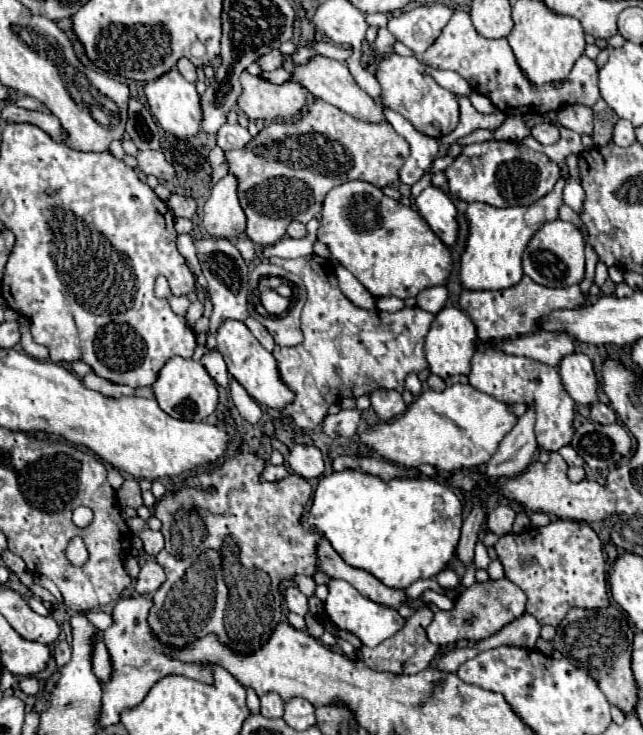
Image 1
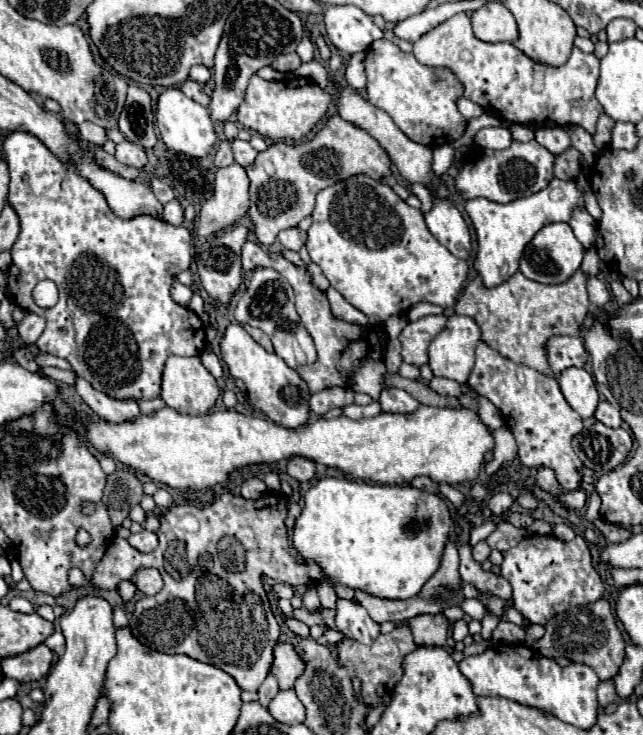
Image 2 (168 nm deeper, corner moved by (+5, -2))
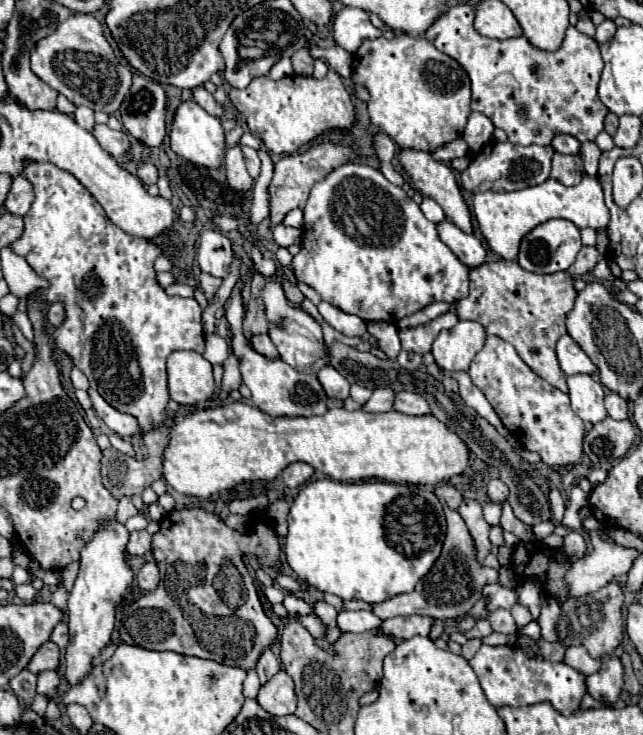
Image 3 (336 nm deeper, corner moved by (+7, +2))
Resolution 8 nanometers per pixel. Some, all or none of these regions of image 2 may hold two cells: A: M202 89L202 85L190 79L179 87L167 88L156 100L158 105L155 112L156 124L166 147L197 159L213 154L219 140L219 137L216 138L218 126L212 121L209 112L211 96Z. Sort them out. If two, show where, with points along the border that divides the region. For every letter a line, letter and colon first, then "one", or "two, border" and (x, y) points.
A: two, border (179, 87), (184, 94), (208, 109)

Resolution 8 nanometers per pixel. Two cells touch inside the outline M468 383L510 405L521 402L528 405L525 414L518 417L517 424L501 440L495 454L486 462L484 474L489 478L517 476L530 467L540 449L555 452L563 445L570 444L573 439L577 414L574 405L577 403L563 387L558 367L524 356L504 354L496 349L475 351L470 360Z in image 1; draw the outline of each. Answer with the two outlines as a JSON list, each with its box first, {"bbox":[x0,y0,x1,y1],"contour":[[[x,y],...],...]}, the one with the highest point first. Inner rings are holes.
[{"bbox":[468,349,577,452],"contour":[[[487,349],[485,352],[475,351],[470,360],[468,383],[477,390],[486,392],[493,398],[501,399],[502,402],[510,405],[521,402],[526,405],[533,404],[537,416],[534,432],[539,450],[555,452],[563,445],[570,444],[573,439],[577,414],[574,411],[574,405],[577,403],[563,387],[558,367],[524,356],[504,354],[496,349]]]},{"bbox":[484,404,539,479],"contour":[[[530,404],[525,414],[518,417],[517,424],[501,440],[492,458],[486,462],[484,474],[491,479],[514,477],[530,467],[539,451],[534,432],[536,419],[535,407]]]}]

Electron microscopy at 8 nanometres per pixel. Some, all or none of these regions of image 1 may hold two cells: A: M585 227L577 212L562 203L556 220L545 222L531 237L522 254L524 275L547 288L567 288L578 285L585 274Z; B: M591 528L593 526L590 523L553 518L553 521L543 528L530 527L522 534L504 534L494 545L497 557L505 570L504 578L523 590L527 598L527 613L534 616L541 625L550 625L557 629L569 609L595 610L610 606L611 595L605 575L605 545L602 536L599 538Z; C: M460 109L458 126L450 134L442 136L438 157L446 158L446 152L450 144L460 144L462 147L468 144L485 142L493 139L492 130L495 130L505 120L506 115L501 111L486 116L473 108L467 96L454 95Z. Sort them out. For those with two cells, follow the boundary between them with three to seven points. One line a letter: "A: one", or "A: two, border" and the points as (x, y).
A: two, border (558, 216), (564, 221), (570, 221), (583, 235)
B: one
C: two, border (491, 131), (479, 127), (459, 137), (456, 142)

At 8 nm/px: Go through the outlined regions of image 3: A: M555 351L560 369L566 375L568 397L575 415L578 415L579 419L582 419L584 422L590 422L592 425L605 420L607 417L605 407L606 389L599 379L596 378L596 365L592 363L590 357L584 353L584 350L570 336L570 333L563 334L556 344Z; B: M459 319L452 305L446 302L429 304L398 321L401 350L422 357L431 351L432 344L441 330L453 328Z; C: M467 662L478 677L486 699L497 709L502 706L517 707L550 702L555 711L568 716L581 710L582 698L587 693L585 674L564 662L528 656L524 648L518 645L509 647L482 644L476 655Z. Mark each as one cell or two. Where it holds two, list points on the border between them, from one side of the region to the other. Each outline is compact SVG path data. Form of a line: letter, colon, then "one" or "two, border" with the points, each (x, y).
A: two, border (566, 375), (581, 372), (595, 376)
B: two, border (452, 308), (448, 308), (426, 323), (399, 329)
C: one

